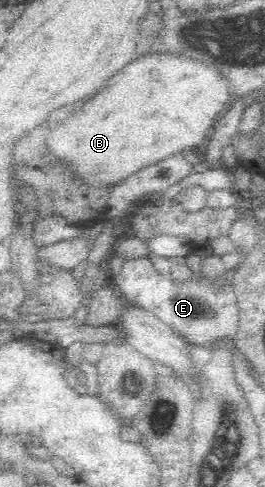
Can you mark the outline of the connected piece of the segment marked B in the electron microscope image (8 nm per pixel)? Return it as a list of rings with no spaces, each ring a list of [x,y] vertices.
[[[147,56],[139,58],[133,64],[119,70],[101,92],[97,92],[87,104],[81,106],[67,122],[53,126],[47,130],[47,146],[61,162],[61,170],[73,178],[73,182],[87,188],[118,187],[121,180],[134,175],[137,171],[152,167],[158,162],[179,152],[183,146],[197,148],[200,142],[208,138],[213,124],[222,113],[223,102],[229,104],[233,94],[227,94],[225,80],[219,78],[217,72],[205,68],[203,64],[195,64],[193,60],[183,60],[177,56]]]

